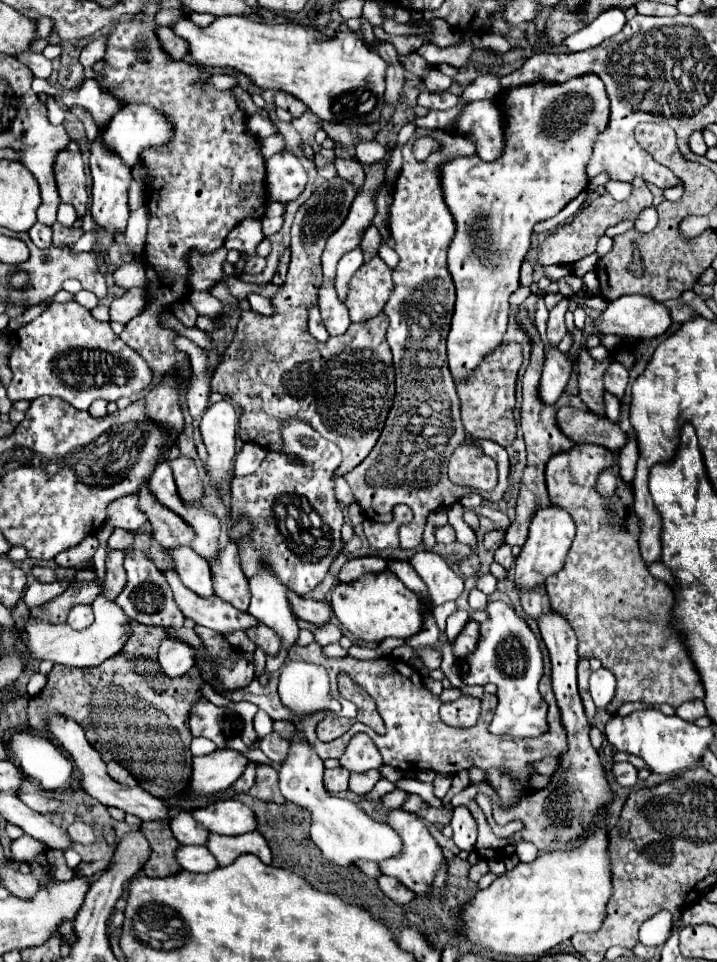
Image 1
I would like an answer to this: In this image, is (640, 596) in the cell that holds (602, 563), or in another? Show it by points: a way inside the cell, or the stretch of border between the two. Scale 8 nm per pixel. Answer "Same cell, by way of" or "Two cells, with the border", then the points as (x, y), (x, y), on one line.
Same cell, by way of (638, 600)

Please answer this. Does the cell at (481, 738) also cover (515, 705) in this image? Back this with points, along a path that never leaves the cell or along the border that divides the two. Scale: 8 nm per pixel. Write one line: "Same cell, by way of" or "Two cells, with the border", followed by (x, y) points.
Two cells, with the border (496, 695), (497, 706), (494, 712), (493, 720), (491, 721), (489, 727), (489, 731), (492, 734), (508, 735), (515, 739), (534, 739), (541, 736)

